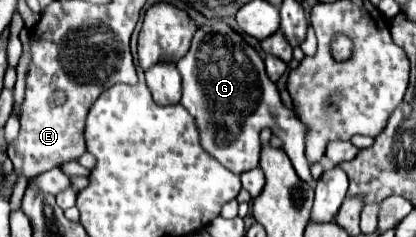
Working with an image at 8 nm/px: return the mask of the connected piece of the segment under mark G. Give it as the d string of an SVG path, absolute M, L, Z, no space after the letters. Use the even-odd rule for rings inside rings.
M218 23L214 29L210 25L198 27L190 51L176 65L182 75L180 103L196 119L202 147L212 157L236 175L258 167L260 131L268 127L282 141L282 149L290 157L298 177L306 183L310 181L310 163L304 155L306 125L282 103L276 83L266 75L260 53L238 31L226 23Z

